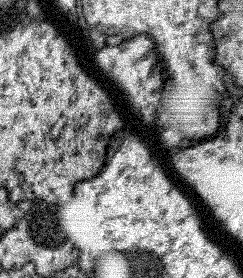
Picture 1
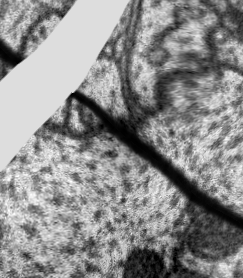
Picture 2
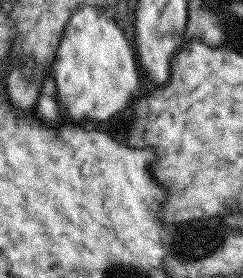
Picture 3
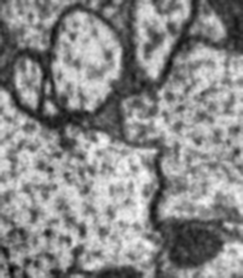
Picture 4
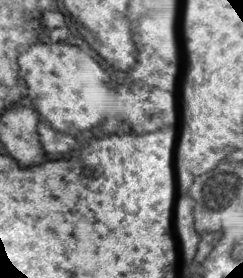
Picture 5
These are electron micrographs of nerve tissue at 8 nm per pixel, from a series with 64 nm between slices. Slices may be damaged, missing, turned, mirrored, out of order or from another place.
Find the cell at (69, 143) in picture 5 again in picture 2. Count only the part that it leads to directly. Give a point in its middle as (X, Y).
(74, 124)

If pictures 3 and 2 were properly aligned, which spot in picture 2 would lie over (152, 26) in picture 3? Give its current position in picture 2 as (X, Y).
(147, 49)

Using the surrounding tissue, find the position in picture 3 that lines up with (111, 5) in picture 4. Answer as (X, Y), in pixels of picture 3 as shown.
(117, 2)

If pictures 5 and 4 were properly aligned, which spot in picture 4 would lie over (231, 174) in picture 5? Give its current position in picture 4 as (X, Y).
(208, 242)

